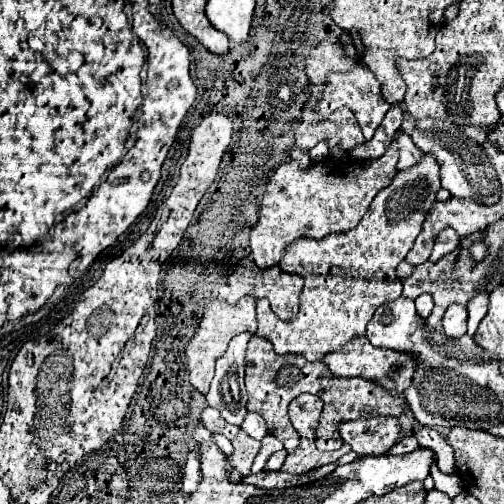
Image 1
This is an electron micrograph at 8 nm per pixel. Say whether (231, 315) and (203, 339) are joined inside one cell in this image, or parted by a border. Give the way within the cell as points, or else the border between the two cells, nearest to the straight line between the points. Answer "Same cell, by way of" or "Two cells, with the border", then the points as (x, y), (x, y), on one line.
Same cell, by way of (217, 329)

